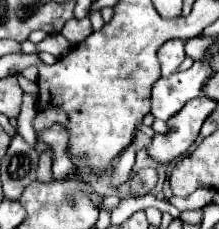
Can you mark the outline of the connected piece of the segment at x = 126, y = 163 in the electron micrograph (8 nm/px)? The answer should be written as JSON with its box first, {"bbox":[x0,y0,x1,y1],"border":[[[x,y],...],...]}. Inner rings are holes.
{"bbox":[111,137,137,185],"border":[[[137,137],[133,139],[133,143],[119,155],[119,161],[115,165],[115,171],[113,171],[113,177],[111,177],[111,183],[113,185],[121,185],[127,177],[129,177],[129,171],[133,167],[133,159],[135,159],[135,153],[137,153]]]}

